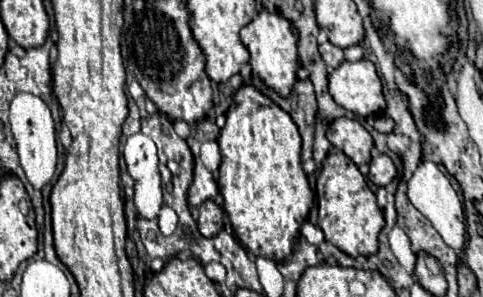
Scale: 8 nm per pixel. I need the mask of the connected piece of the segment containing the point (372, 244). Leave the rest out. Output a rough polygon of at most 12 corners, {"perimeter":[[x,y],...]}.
{"perimeter":[[343,152],[317,176],[319,228],[371,256],[385,226],[365,176]]}

